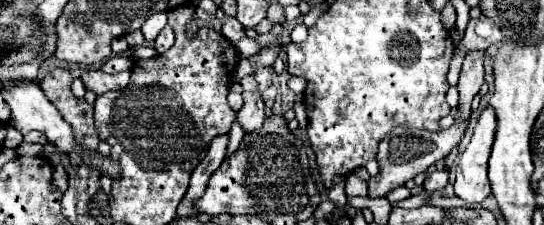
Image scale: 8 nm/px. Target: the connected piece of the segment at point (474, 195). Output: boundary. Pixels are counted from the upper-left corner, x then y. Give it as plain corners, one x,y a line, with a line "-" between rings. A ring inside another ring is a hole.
488,105
474,127
472,141
468,143
466,151
460,155
456,169
454,191
466,203
482,203
490,195
486,167
494,135
496,135
496,113

